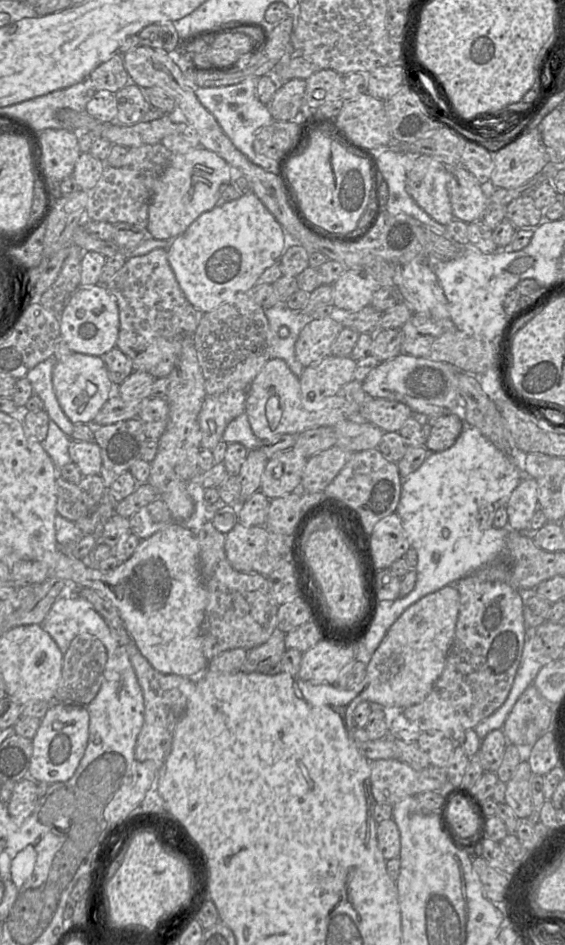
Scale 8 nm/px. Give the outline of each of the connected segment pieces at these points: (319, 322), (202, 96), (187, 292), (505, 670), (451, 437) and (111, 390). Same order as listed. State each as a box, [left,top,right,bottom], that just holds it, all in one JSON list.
[[295,317,343,366],[195,77,286,176],[167,193,288,313],[401,574,526,742],[425,414,464,451],[52,340,117,424]]

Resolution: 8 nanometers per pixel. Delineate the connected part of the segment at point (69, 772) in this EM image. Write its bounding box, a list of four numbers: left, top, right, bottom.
[29,703,89,783]

